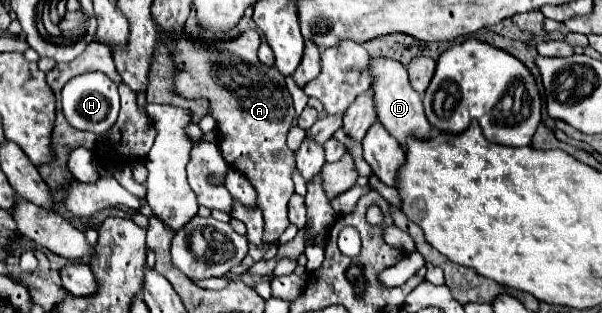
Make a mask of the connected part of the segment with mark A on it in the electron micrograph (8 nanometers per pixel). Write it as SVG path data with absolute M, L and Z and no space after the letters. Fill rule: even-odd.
M253 30L223 44L205 44L205 48L203 42L187 42L187 36L183 34L175 48L175 60L179 60L175 92L185 98L207 98L211 102L209 114L219 120L217 142L221 154L231 168L241 170L255 186L257 206L265 220L263 242L269 244L277 242L289 226L287 202L295 194L291 178L295 170L295 152L287 146L285 138L295 118L295 108L283 74L277 68L259 62L259 44L261 38ZM227 56L233 60L225 60Z

